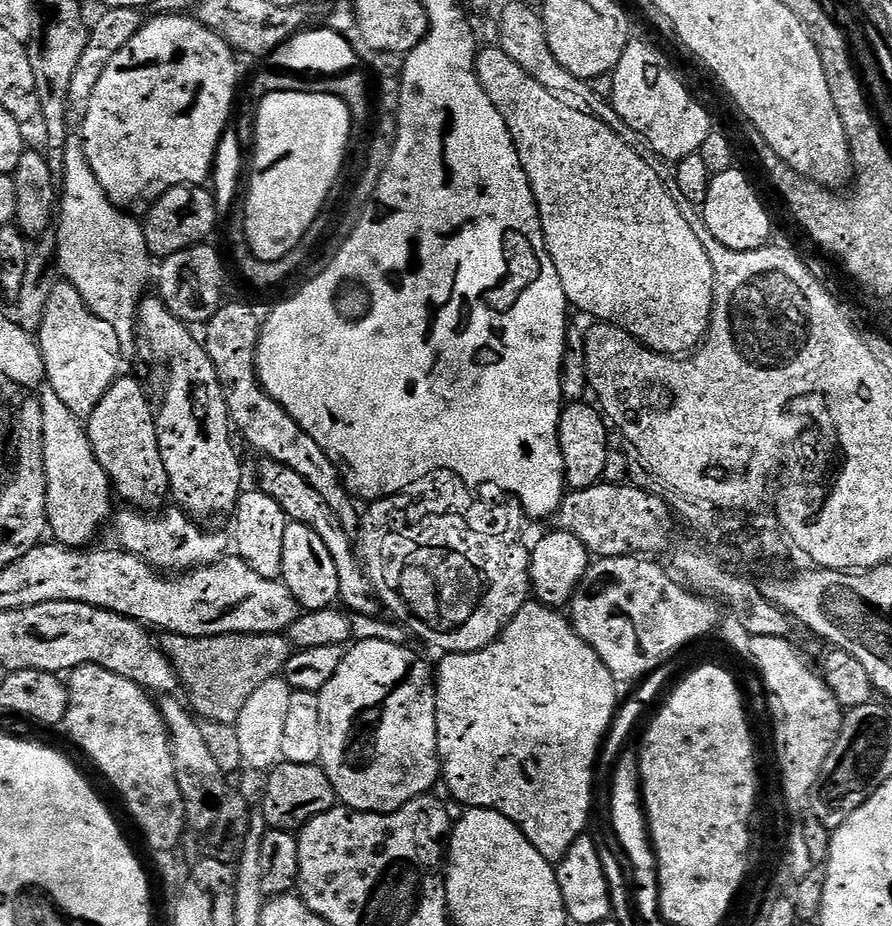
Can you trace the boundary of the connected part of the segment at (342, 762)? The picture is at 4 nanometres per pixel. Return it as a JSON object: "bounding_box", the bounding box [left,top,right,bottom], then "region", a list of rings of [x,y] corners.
{"bounding_box":[319,640,441,812],"region":[[[357,640],[345,651],[342,666],[338,666],[334,678],[326,682],[326,686],[319,692],[322,706],[322,754],[320,764],[330,778],[336,791],[337,801],[341,805],[353,808],[359,812],[397,812],[414,798],[431,793],[437,781],[441,779],[440,755],[438,754],[438,738],[436,737],[436,685],[434,672],[416,652],[411,652],[404,644],[384,641]]]}

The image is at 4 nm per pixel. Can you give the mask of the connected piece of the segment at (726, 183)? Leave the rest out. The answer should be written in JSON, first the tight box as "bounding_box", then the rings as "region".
{"bounding_box":[702,170,772,252],"region":[[[739,170],[723,172],[712,177],[710,194],[702,209],[706,226],[710,226],[710,234],[735,252],[742,250],[758,250],[769,243],[772,236],[772,220],[764,209],[758,193],[752,184]]]}

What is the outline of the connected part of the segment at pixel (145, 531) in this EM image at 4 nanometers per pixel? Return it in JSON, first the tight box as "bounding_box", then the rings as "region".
{"bounding_box":[114,510,225,574],"region":[[[139,510],[124,511],[128,512],[117,511],[114,516],[116,540],[120,543],[117,545],[128,555],[145,560],[161,573],[183,574],[225,559],[223,538],[216,532],[203,532],[196,525],[199,523],[186,512],[171,510],[172,512],[165,511],[155,518],[149,518]]]}

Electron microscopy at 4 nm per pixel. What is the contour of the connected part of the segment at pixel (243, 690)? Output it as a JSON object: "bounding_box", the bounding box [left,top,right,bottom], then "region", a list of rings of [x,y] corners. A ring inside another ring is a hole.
{"bounding_box":[163,634,294,726],"region":[[[168,634],[163,639],[164,654],[176,669],[182,692],[188,695],[187,707],[201,721],[228,726],[235,725],[246,702],[265,682],[283,673],[294,651],[284,634],[230,634],[206,638]]]}

